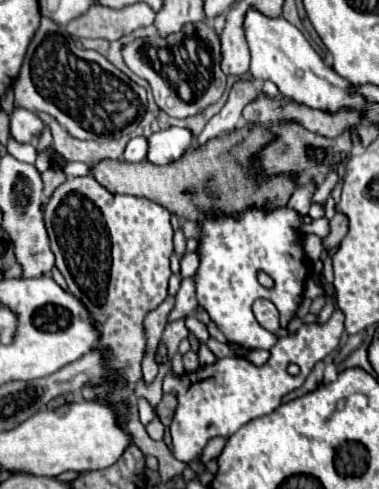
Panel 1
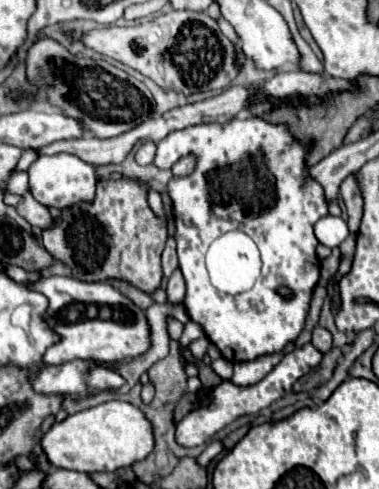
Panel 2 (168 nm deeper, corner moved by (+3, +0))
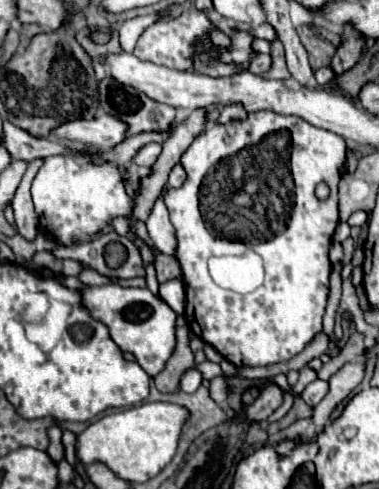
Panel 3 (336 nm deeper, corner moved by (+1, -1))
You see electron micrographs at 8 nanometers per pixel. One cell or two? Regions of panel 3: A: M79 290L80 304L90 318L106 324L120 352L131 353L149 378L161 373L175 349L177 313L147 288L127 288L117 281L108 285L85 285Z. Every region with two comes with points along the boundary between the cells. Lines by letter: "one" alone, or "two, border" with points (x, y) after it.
A: one

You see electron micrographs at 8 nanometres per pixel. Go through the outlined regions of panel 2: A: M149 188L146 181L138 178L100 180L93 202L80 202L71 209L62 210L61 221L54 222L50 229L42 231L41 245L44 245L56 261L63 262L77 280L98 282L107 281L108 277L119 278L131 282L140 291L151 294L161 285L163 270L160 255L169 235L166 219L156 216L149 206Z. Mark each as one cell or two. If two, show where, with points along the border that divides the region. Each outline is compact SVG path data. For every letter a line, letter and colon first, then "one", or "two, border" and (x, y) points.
A: one

